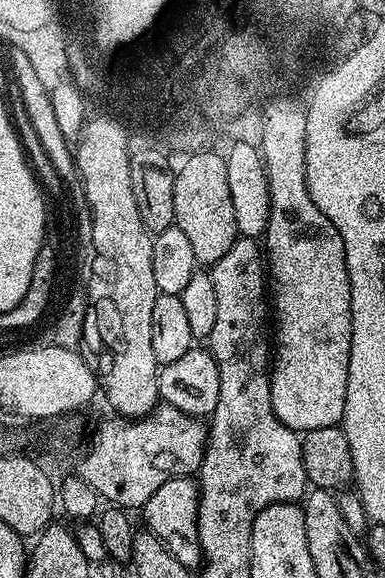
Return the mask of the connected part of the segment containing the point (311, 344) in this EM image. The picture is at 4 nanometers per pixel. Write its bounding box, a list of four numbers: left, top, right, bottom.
[258,96,352,432]

